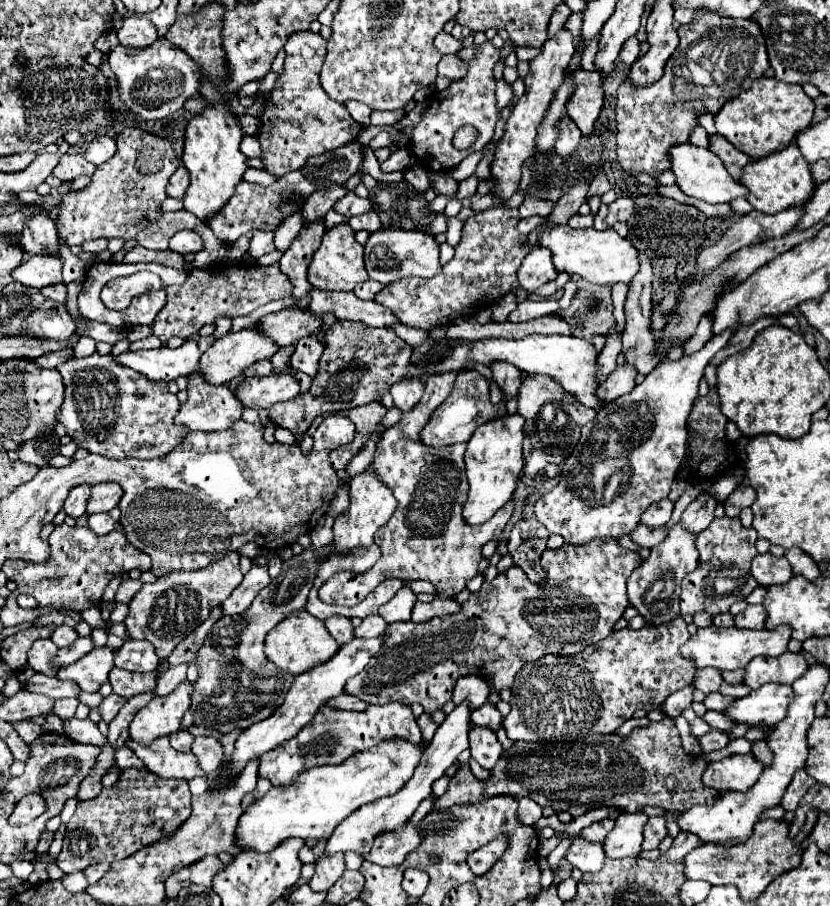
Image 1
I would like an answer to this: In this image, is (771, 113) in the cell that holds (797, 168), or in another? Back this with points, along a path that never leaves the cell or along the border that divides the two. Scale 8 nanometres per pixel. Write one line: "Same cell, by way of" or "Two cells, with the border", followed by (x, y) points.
Two cells, with the border (752, 160), (759, 160), (767, 157), (767, 155), (775, 154), (777, 151), (782, 151), (794, 142)

